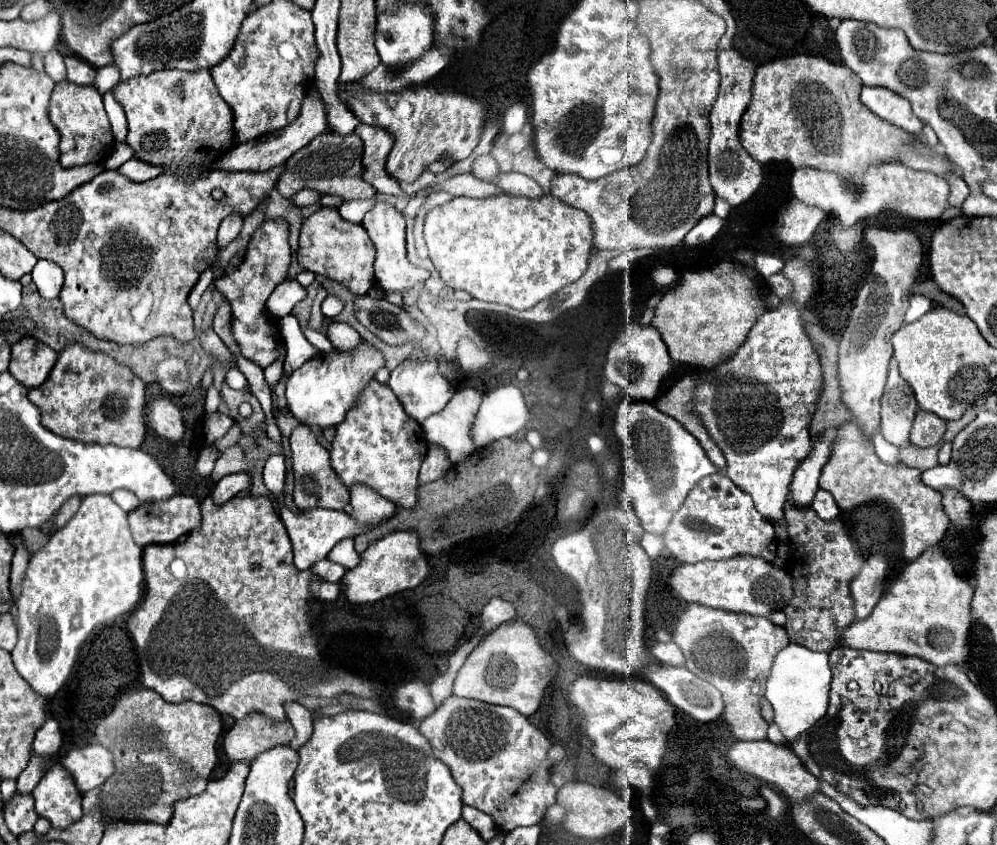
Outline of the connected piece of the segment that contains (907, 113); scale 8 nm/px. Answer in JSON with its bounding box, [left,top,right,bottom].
[862,88,922,134]

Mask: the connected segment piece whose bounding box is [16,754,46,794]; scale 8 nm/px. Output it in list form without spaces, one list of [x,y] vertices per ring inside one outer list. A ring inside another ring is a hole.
[[[32,754],[30,760],[28,760],[26,770],[22,770],[22,774],[16,780],[18,782],[18,792],[30,794],[36,788],[36,784],[40,782],[40,778],[44,776],[44,770],[46,770],[42,766],[46,766],[46,762],[42,762],[42,758],[38,758],[36,754]]]

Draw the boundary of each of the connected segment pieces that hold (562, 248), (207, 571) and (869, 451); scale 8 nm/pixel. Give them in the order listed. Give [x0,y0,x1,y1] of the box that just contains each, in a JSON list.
[[424,194,592,310],[128,498,376,720],[820,422,950,560]]

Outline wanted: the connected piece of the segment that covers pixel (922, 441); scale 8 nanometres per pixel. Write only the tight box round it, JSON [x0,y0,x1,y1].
[910,410,946,448]

